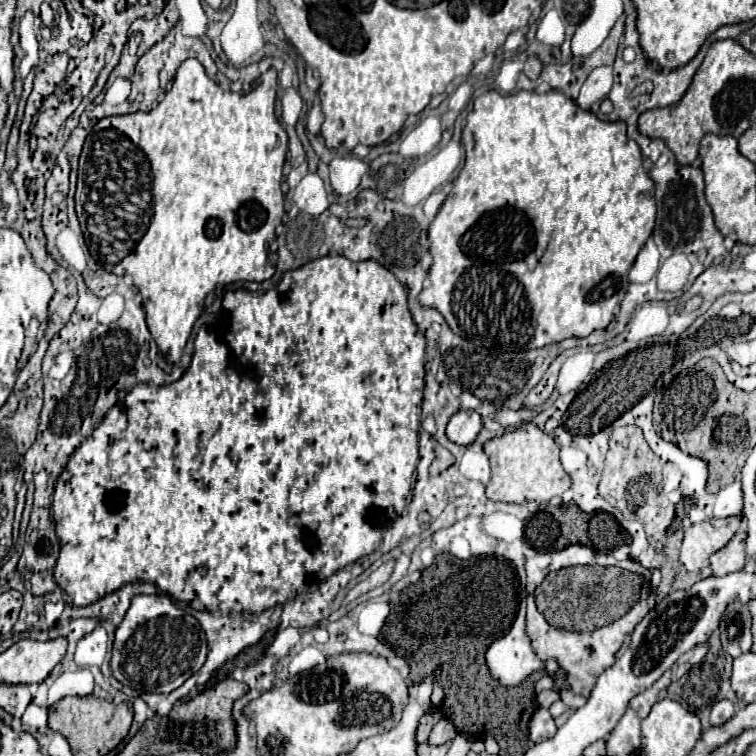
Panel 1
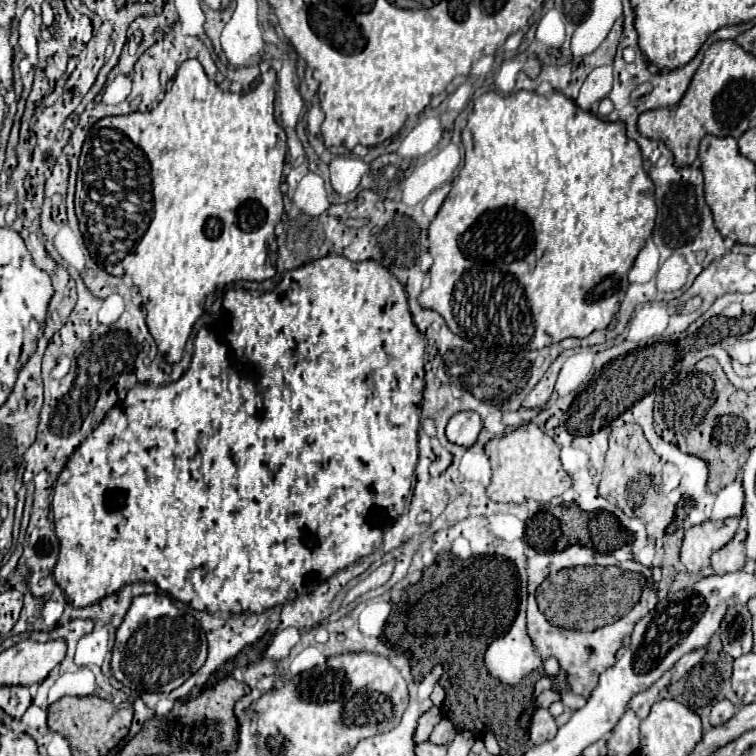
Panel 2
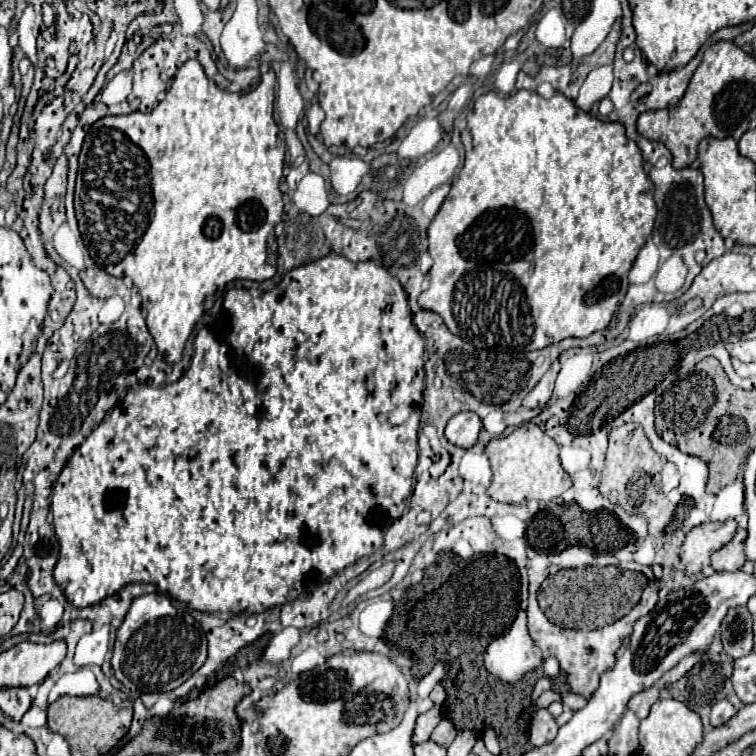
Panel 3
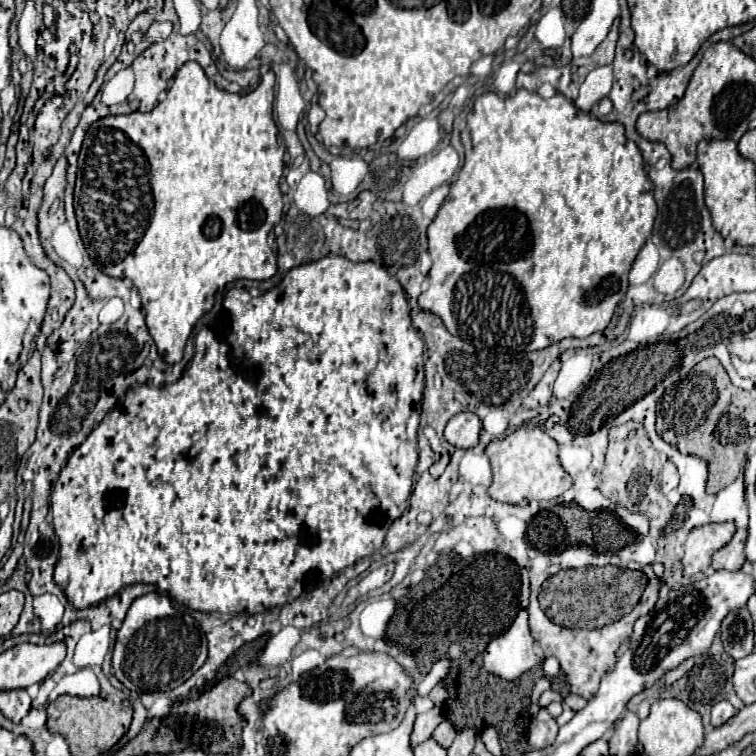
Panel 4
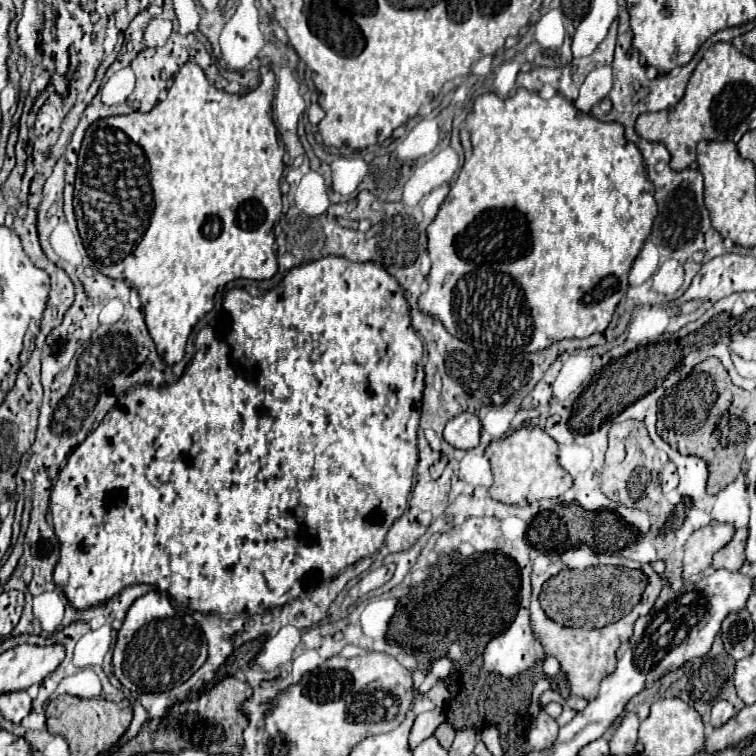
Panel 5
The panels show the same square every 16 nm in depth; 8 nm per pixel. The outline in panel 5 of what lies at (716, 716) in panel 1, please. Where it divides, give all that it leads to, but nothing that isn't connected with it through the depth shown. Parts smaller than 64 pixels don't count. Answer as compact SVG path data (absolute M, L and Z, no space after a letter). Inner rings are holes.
M720 700L720 702L716 702L716 704L712 706L710 724L712 724L712 726L722 726L722 724L728 722L734 714L736 714L734 706L732 706L730 702L726 702L726 700Z

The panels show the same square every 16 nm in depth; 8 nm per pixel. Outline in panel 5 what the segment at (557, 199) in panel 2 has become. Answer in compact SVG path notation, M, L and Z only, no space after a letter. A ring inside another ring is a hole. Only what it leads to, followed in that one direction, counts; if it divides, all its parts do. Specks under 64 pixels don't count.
M518 88L518 92L508 98L500 98L494 92L478 96L474 100L472 112L466 118L466 126L460 132L460 140L466 158L464 166L458 174L458 180L452 184L450 194L442 202L436 218L428 226L428 254L432 268L428 274L428 290L418 298L420 310L440 318L452 336L472 344L476 350L490 350L500 354L536 352L564 338L586 338L594 332L606 330L618 302L628 290L630 266L650 236L656 218L654 184L646 176L644 160L636 144L630 142L630 148L626 148L628 140L624 136L624 126L618 122L600 122L592 114L580 112L562 94L544 100L538 96L538 92Z

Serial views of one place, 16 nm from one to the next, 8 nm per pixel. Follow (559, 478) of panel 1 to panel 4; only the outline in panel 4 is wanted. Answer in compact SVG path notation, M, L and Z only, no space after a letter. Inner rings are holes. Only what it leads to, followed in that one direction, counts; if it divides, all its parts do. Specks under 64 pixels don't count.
M524 424L506 438L492 440L486 448L486 456L490 458L494 474L488 496L498 502L524 506L524 500L552 500L572 486L570 474L558 460L558 444L536 424Z

